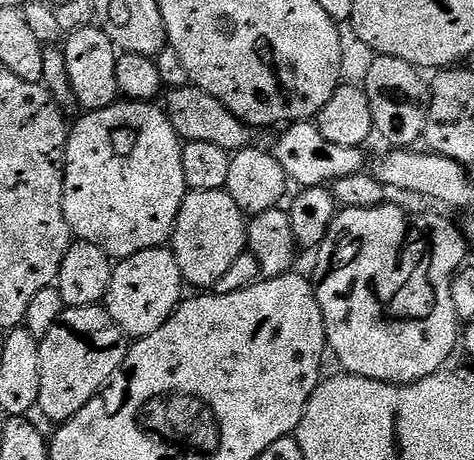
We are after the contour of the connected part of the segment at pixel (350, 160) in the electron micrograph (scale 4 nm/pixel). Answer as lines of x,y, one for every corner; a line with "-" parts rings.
315,122
289,123
281,131
284,132
277,137
276,144
271,144
270,150
278,165
282,165
289,180
297,188
328,187
342,177
352,177
354,173
362,173
369,166
370,155
367,155
364,147
334,145
334,141
322,137

